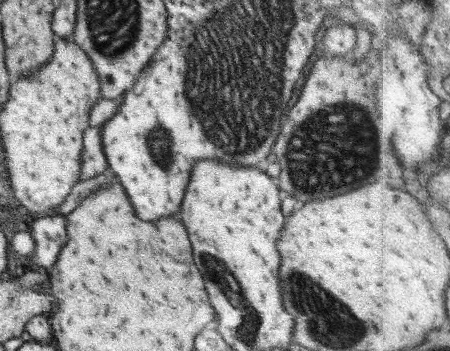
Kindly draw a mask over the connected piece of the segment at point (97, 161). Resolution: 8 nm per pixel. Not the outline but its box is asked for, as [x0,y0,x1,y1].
[78,127,109,180]

